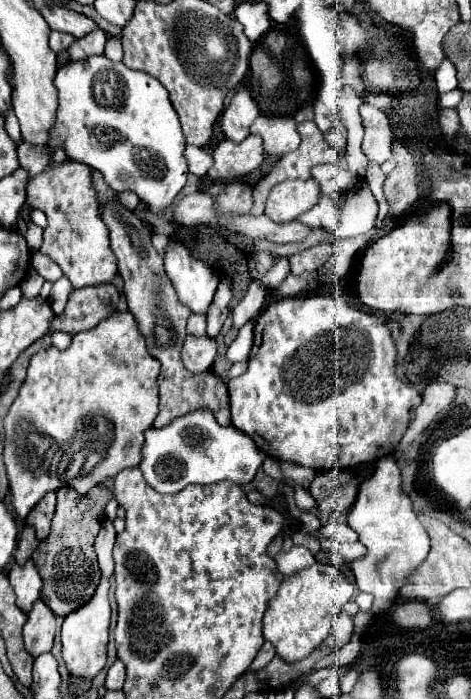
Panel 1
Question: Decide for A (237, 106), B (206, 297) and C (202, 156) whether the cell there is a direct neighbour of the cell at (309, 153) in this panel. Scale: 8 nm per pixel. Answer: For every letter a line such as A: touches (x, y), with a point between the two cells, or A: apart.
A: apart
B: apart
C: apart

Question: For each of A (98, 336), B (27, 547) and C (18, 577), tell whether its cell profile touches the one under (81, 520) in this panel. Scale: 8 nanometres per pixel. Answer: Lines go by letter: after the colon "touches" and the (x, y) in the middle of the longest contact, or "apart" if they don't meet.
A: touches (76, 490)
B: touches (34, 550)
C: touches (39, 575)

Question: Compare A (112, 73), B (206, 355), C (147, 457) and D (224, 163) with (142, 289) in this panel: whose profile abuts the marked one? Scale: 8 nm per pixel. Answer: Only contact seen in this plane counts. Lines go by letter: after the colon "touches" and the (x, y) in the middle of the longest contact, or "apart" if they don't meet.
A: touches (104, 179)
B: touches (184, 365)
C: touches (192, 411)
D: apart

